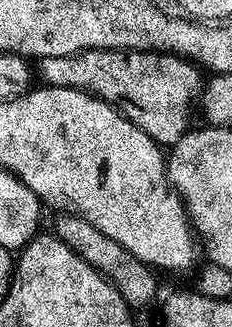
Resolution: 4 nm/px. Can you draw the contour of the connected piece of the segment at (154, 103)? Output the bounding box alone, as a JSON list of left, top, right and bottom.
[39,49,203,147]

